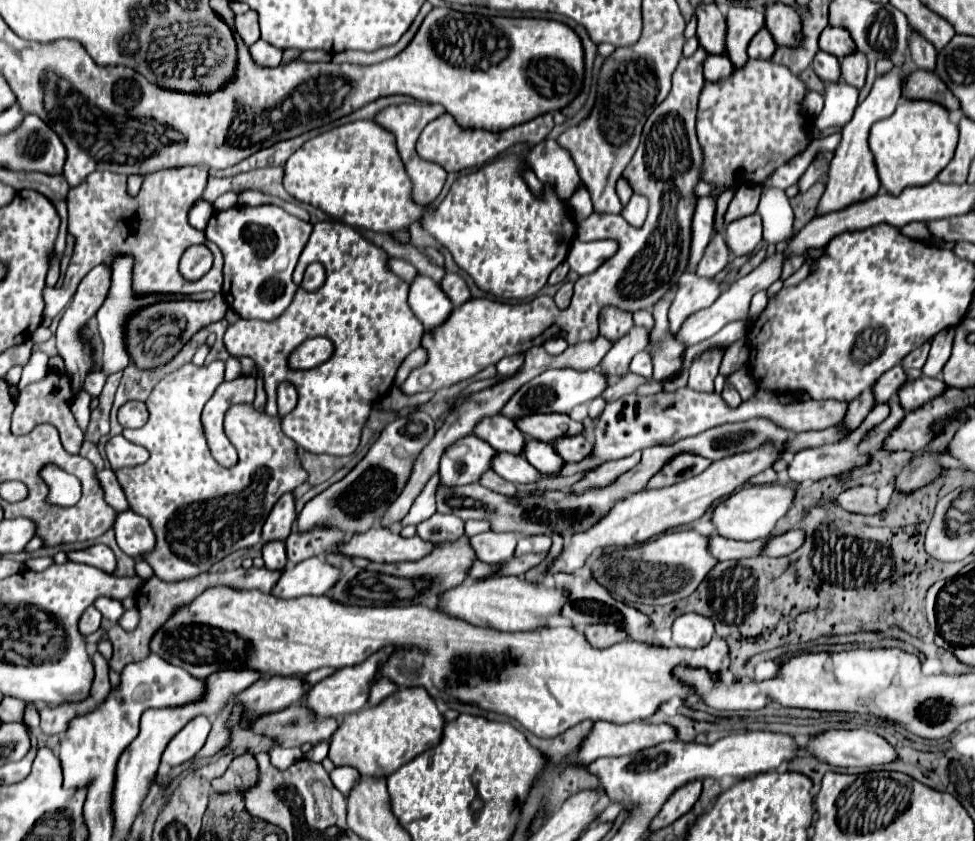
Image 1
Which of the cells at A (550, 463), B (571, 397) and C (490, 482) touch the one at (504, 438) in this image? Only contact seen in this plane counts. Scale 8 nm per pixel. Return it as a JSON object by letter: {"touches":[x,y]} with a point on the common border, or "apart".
{"A":{"touches":[524,445]},"B":{"touches":[506,416]},"C":"apart"}

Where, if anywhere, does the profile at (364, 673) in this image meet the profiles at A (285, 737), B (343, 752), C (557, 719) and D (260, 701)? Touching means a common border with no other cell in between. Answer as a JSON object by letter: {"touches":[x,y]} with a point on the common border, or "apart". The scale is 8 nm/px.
{"A":{"touches":[315,715]},"B":{"touches":[354,712]},"C":{"touches":[362,661]},"D":{"touches":[304,694]}}

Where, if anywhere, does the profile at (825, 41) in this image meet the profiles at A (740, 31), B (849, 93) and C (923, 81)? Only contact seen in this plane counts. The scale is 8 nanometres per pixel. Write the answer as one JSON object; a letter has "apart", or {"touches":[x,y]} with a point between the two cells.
{"A":"apart","B":"apart","C":"apart"}

